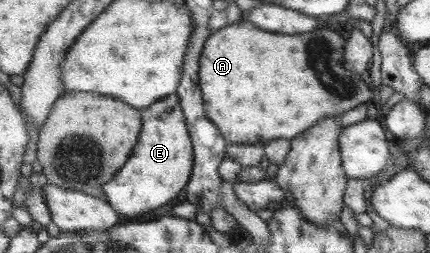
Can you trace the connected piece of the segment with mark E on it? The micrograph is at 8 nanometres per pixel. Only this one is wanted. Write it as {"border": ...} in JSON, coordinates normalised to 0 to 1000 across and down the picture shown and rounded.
{"border":[[[391,375],[328,439],[333,514],[302,636],[260,723],[235,739],[249,798],[281,854],[335,850],[391,810],[442,723],[453,656],[453,585],[416,375]]]}

